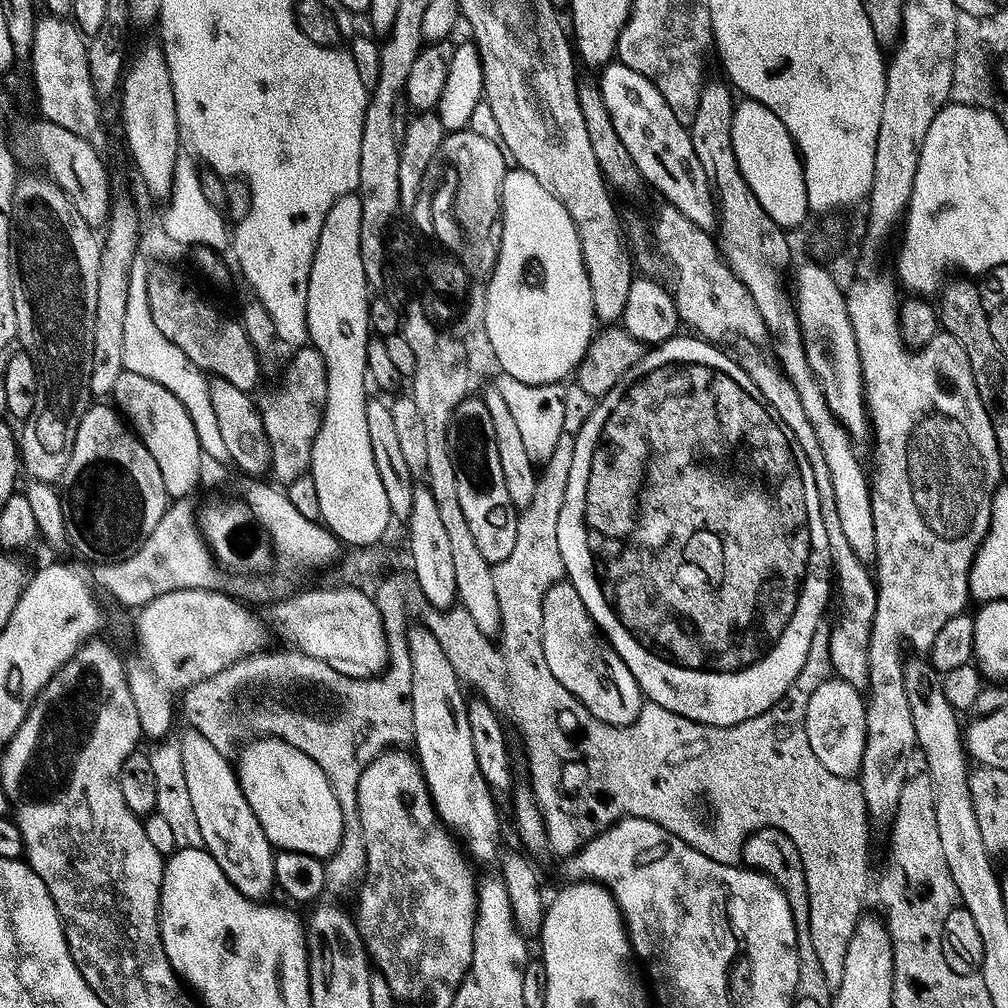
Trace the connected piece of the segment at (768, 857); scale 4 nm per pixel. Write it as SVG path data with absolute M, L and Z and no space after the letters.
M759 828L751 833L744 841L742 860L747 867L765 872L776 881L782 894L786 894L786 902L790 902L792 917L794 918L794 930L796 931L796 945L798 946L798 982L796 991L799 999L813 1000L816 1004L827 1005L833 997L833 989L826 982L826 973L818 963L818 954L814 951L814 942L810 938L810 898L806 886L806 870L802 866L802 858L798 854L798 846L794 846L792 839L777 828Z

